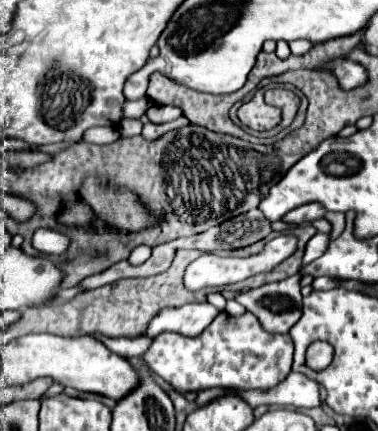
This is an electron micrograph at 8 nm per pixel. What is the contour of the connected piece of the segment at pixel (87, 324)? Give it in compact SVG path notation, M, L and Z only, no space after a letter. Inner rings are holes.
M180 250L176 254L176 260L172 262L172 268L162 272L160 276L118 280L112 286L102 286L102 288L96 288L96 290L80 292L66 304L44 306L44 308L28 308L28 312L22 312L22 334L52 332L52 334L60 334L60 336L80 336L80 334L98 332L98 334L104 334L104 336L110 336L110 338L142 336L148 330L148 322L160 310L180 308L188 302L206 302L208 292L190 292L182 282L186 266L192 260L196 260L200 254L202 252Z

